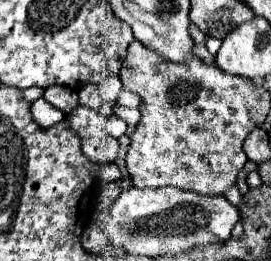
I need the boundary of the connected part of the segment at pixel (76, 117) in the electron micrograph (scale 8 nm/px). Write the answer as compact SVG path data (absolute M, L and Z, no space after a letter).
M77 107L75 111L71 111L67 115L67 119L71 121L73 131L81 137L83 153L91 161L101 161L101 163L115 161L117 151L119 151L119 143L115 137L111 137L103 129L105 117L101 117L95 109Z

